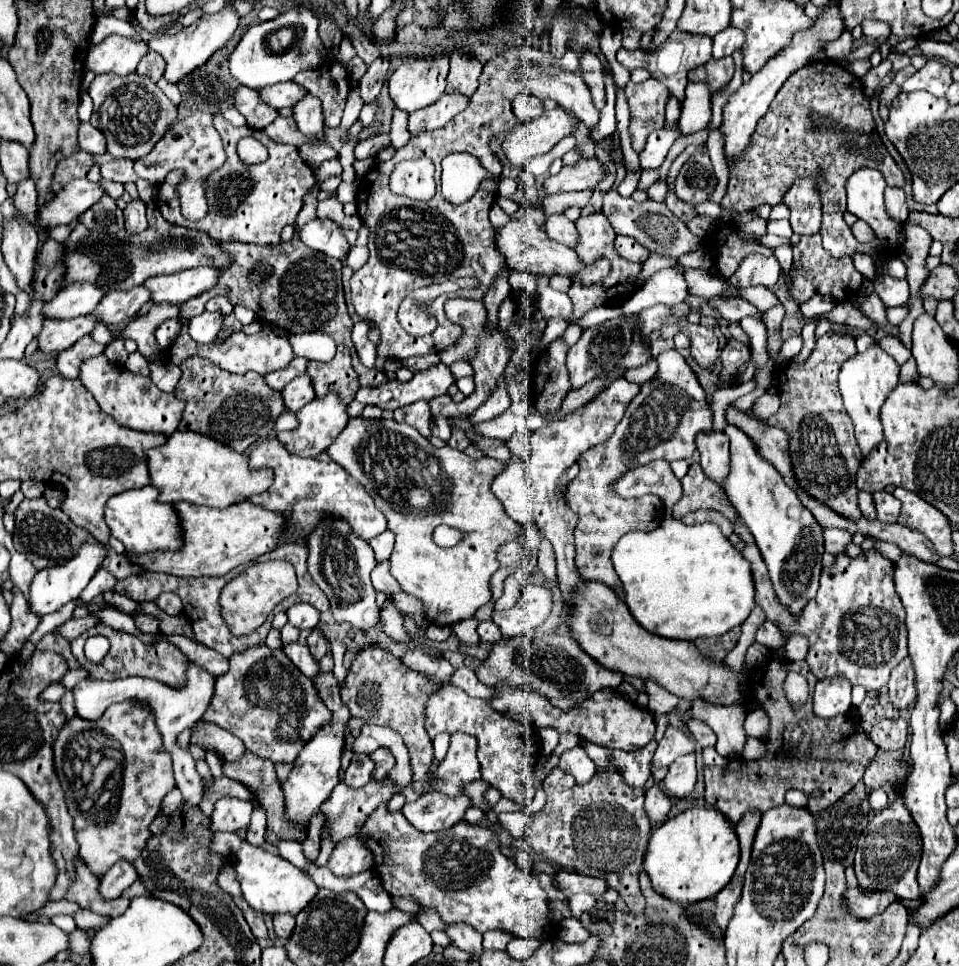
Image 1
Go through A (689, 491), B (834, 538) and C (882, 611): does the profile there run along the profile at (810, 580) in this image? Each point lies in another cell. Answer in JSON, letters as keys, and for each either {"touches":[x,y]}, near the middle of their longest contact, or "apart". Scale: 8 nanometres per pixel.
{"A":{"touches":[730,503]},"B":{"touches":[823,540]},"C":{"touches":[770,577]}}

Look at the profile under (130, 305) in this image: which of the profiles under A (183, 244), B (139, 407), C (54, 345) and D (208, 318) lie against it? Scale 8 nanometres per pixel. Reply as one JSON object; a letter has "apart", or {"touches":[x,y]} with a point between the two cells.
{"A":{"touches":[124,289]},"B":"apart","C":{"touches":[96,317]},"D":"apart"}

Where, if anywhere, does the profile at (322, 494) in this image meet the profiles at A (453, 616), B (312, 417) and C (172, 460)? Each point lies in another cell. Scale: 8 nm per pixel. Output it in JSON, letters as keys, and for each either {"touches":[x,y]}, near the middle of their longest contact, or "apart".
{"A":{"touches":[360,484]},"B":{"touches":[294,453]},"C":{"touches":[260,467]}}

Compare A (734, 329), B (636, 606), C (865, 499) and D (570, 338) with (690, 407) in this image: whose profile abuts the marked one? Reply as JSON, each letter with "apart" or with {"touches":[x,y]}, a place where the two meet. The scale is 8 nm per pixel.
{"A":"apart","B":{"touches":[619,540]},"C":"apart","D":"apart"}

